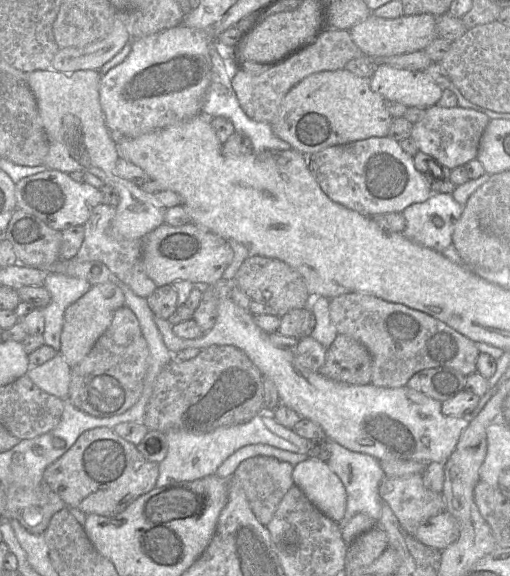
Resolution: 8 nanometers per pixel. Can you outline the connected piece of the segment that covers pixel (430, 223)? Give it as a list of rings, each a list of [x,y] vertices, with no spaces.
[[[433,193],[422,203],[415,203],[402,211],[406,220],[403,234],[411,241],[438,252],[452,245],[454,228],[463,206],[452,194]]]

